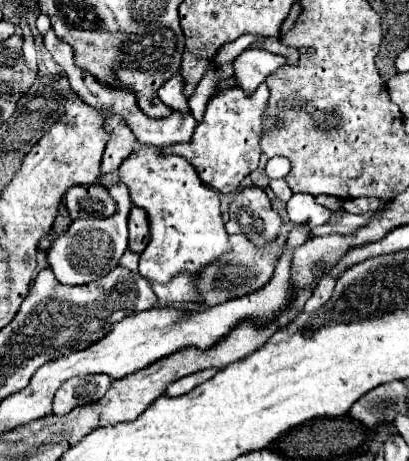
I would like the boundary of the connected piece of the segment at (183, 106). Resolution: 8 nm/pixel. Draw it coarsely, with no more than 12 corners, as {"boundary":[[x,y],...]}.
{"boundary":[[175,72],[157,92],[173,110],[187,112],[185,76]]}

